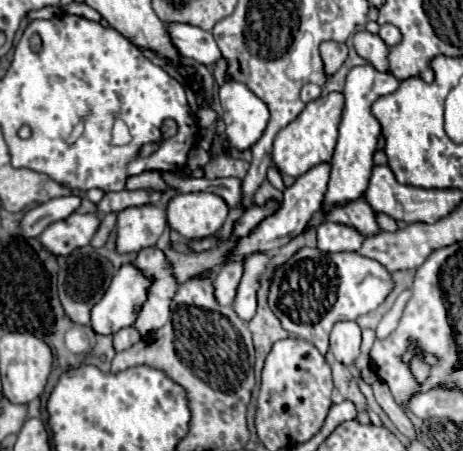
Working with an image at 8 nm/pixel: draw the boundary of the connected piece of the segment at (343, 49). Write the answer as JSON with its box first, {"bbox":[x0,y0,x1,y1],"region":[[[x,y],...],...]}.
{"bbox":[320,41,348,75],"region":[[[324,41],[320,45],[320,55],[324,59],[324,67],[326,73],[332,75],[340,69],[340,65],[346,61],[348,57],[348,47],[344,43],[336,43],[336,41]]]}

